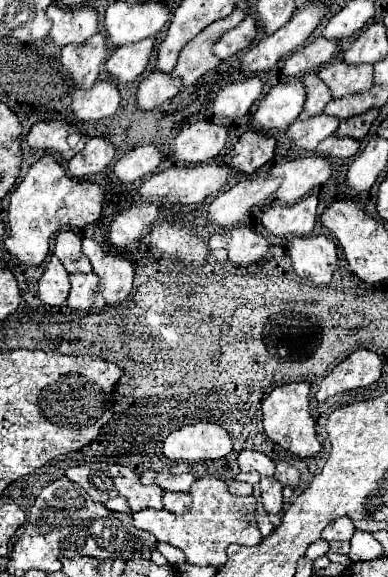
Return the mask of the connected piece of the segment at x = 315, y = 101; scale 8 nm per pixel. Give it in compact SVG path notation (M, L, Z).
M315 72L305 74L303 82L305 82L305 88L307 88L307 100L305 100L303 112L299 116L301 120L321 114L323 108L325 108L325 104L331 100L329 86L325 86L325 82L321 82L321 78L317 78Z

